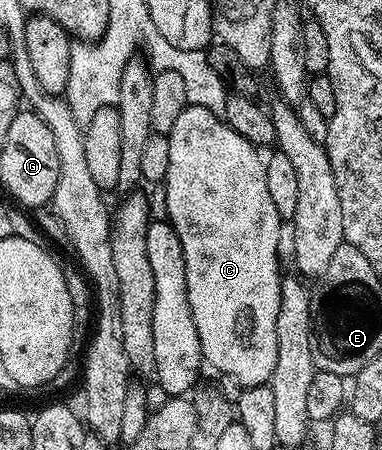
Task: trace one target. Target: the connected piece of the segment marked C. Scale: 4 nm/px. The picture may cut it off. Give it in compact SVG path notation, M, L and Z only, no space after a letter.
M187 104L184 114L176 118L176 126L168 133L168 174L166 175L165 195L167 198L167 216L170 225L180 234L180 242L184 246L184 270L188 282L188 306L192 306L192 322L196 322L196 334L200 334L202 358L221 375L231 375L243 388L269 384L272 370L276 370L276 314L280 308L280 286L283 273L278 272L278 239L282 236L283 217L278 215L276 205L268 194L268 178L266 162L259 149L248 138L229 127L223 117L197 104Z

